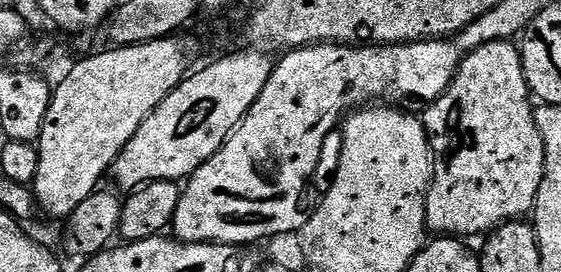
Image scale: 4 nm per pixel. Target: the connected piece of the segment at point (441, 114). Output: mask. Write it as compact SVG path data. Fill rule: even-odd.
M496 41L487 43L475 51L465 54L461 66L457 68L453 81L449 84L449 90L438 101L432 102L429 109L423 113L425 132L429 135L429 147L433 158L433 180L429 182L429 192L425 195L425 224L430 230L434 229L437 235L452 235L457 239L470 239L476 233L488 235L507 221L515 221L524 218L532 210L535 203L535 195L539 191L539 183L543 183L543 139L539 135L539 127L535 127L535 105L531 100L529 84L523 71L521 62L521 50L513 41Z

